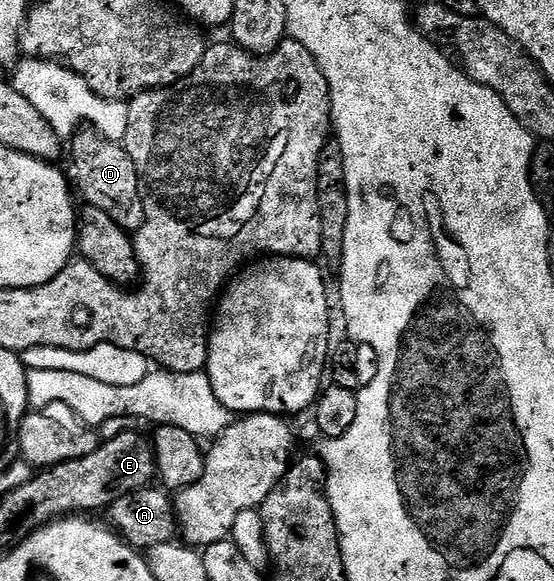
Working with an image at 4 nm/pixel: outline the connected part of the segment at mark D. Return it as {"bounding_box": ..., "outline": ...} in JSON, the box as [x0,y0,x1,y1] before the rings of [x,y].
{"bounding_box":[72,128,144,232],"outline":[[[81,128],[72,135],[72,170],[75,189],[85,199],[87,205],[106,212],[118,224],[129,232],[142,228],[144,223],[144,191],[140,189],[140,177],[134,168],[134,160],[124,151],[119,142],[111,142],[97,130]]]}

